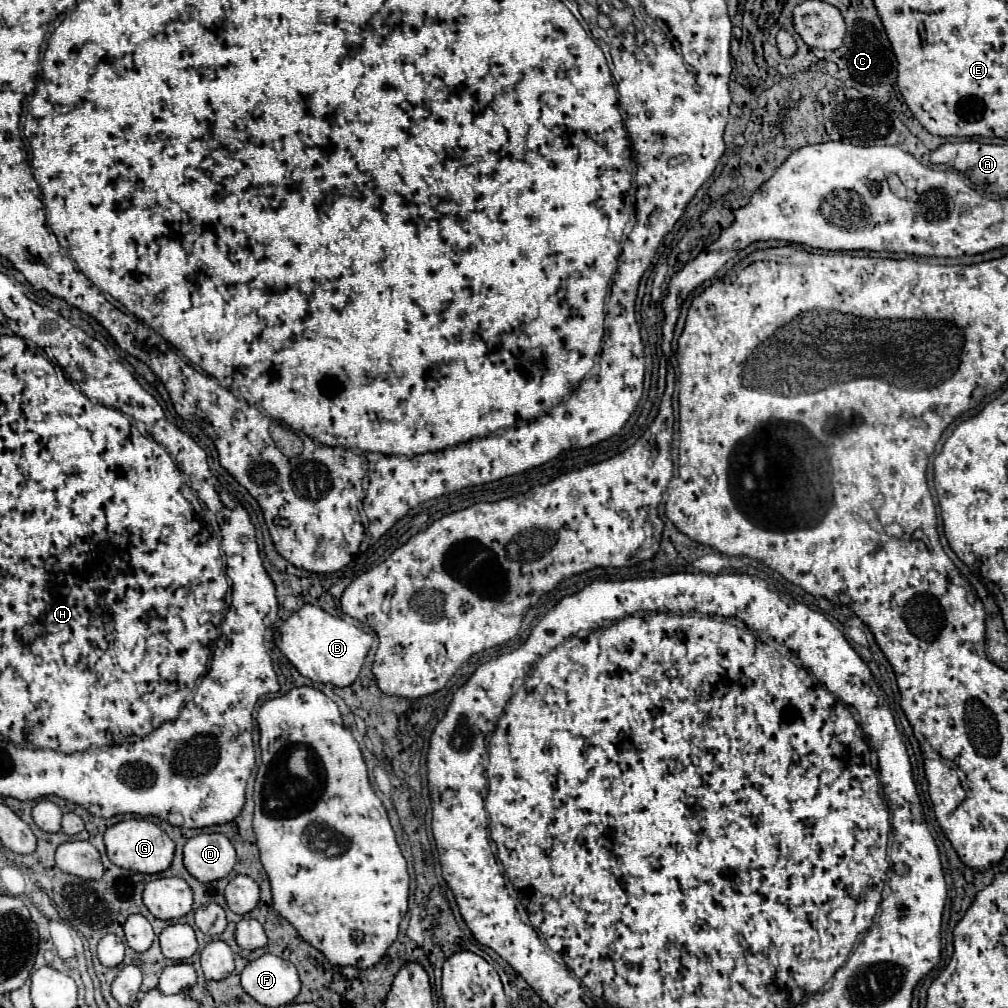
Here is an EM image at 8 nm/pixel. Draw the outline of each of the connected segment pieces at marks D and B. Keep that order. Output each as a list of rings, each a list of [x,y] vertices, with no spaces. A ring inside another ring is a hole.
[[[198,834],[184,846],[184,866],[200,882],[214,882],[234,868],[236,852],[224,834]]]
[[[306,604],[278,626],[276,646],[302,676],[310,678],[312,682],[346,688],[358,678],[366,654],[372,646],[372,636],[362,628],[324,612],[320,606]]]

